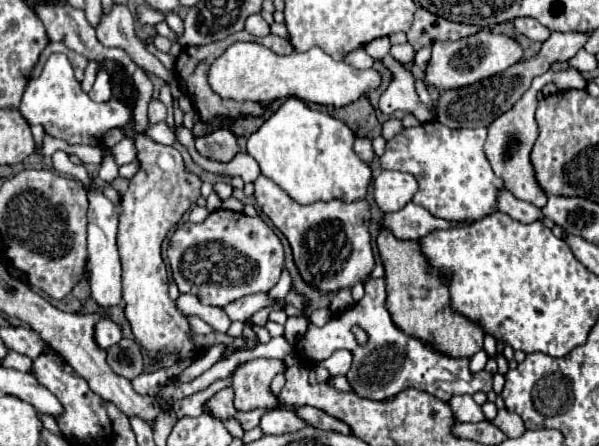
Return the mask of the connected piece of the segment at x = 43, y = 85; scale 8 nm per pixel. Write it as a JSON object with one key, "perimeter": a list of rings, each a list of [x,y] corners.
{"perimeter":[[[65,54],[49,56],[41,76],[29,80],[19,112],[29,124],[41,124],[45,132],[53,138],[65,140],[67,144],[89,146],[101,144],[101,138],[109,128],[123,128],[133,118],[131,108],[121,100],[113,98],[109,102],[97,103],[85,96],[73,74],[73,66],[69,64],[69,58]]]}

